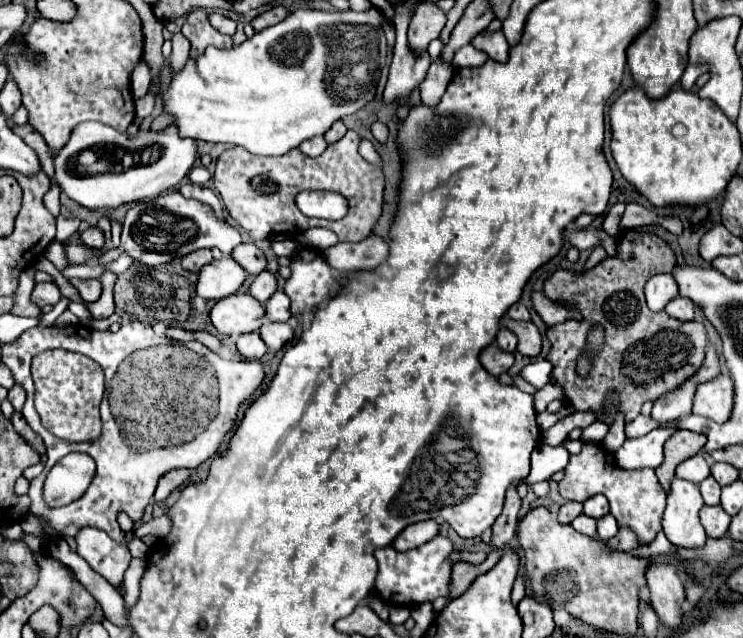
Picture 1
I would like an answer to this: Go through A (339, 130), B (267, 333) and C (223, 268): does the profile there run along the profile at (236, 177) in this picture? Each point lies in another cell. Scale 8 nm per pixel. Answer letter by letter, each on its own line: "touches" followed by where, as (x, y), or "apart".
A: touches (339, 139)
B: apart
C: apart

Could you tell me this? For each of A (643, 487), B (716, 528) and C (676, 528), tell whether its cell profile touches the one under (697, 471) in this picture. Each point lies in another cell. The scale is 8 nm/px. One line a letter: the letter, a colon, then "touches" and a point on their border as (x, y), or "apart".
A: apart
B: apart
C: touches (687, 480)

